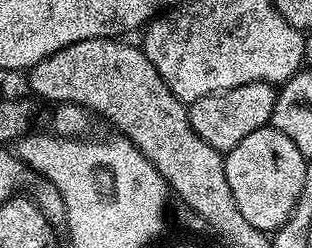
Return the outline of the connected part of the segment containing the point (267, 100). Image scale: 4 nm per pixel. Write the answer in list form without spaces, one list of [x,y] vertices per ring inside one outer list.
[[[266,81],[247,83],[243,87],[212,93],[198,101],[188,102],[191,127],[195,127],[195,135],[199,135],[203,143],[215,147],[222,155],[227,154],[239,147],[239,143],[243,143],[243,139],[247,139],[251,131],[259,131],[272,122],[276,98],[277,89]]]

